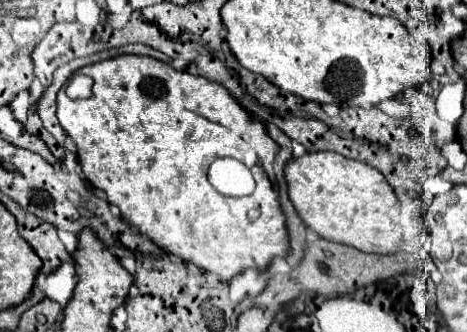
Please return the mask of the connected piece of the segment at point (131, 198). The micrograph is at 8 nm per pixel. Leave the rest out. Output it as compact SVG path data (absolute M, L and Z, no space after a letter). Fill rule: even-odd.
M120 55L86 65L78 73L94 79L94 95L90 99L68 99L66 93L60 91L56 117L76 143L82 171L92 187L104 191L108 203L118 205L130 225L138 227L140 233L160 249L216 273L222 281L230 281L244 269L270 267L276 255L286 255L288 233L272 171L278 145L268 137L266 127L258 119L246 115L226 87L190 75L188 71L176 71L172 65L144 55ZM222 157L242 161L252 171L256 179L252 195L226 197L210 185L208 169L212 161Z

